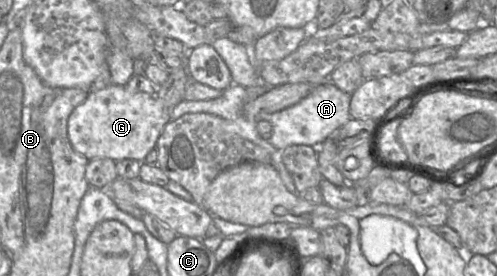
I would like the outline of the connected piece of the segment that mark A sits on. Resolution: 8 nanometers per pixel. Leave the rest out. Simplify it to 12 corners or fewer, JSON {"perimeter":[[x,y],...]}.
{"perimeter":[[328,79],[295,105],[260,113],[277,149],[319,147],[350,120]]}

